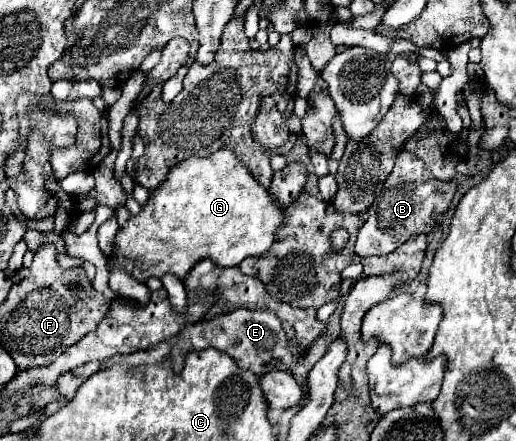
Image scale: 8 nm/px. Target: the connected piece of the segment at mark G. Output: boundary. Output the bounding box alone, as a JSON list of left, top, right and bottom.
[113,147,285,281]

